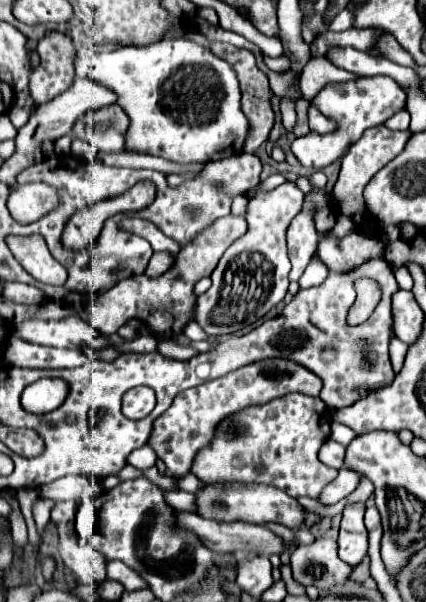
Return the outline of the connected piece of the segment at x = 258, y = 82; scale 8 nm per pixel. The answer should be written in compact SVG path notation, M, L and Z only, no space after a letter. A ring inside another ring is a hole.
M190 29L190 35L186 35L186 37L198 41L198 45L202 45L202 47L212 49L220 59L228 61L228 63L236 69L236 73L238 73L238 81L240 81L240 85L242 85L242 93L244 93L244 97L242 97L244 113L248 113L248 119L252 119L252 129L250 129L243 150L246 153L254 153L268 139L268 133L270 133L270 129L272 129L272 125L274 125L274 109L272 109L274 91L270 89L270 83L268 83L266 73L262 73L262 71L256 67L254 53L248 51L248 49L238 49L238 47L234 47L234 45L230 45L230 43L222 43L222 41L214 41L214 43L210 43L210 41L204 37L204 33L200 33L200 31L192 31L192 29Z

